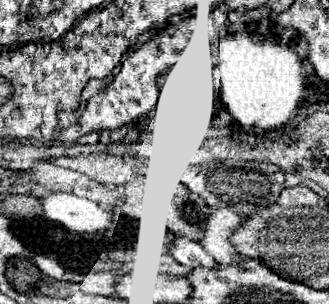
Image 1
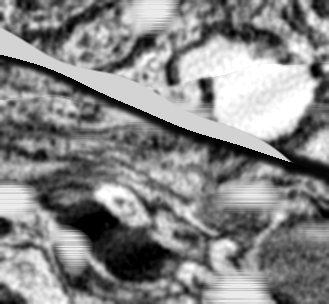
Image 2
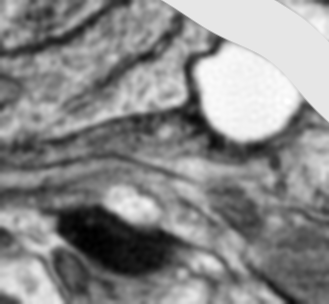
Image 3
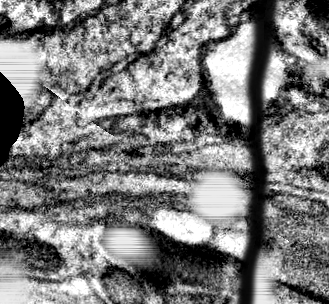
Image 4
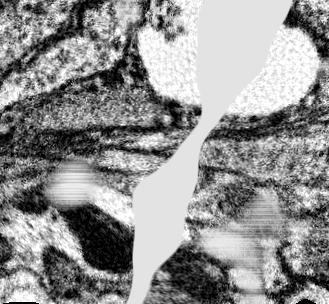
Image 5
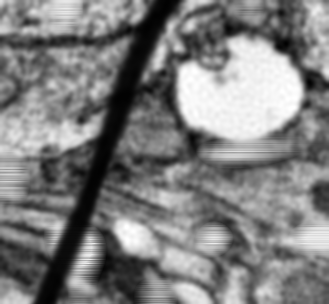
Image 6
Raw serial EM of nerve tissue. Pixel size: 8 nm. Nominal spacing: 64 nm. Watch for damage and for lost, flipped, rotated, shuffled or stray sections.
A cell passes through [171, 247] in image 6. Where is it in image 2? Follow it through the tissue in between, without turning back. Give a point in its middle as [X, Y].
[181, 238]

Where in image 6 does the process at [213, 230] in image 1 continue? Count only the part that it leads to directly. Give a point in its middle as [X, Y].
[235, 301]

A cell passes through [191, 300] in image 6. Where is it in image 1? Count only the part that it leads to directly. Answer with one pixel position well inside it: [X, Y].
[186, 251]

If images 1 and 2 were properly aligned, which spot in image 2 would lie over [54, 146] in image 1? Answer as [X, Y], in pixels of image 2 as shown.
[84, 134]

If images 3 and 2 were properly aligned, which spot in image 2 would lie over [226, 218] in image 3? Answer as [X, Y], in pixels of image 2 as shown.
[225, 233]

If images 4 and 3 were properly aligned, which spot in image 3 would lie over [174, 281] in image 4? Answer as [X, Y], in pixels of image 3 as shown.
[121, 276]

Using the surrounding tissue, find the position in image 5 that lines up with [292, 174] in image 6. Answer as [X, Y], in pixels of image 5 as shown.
[310, 140]

